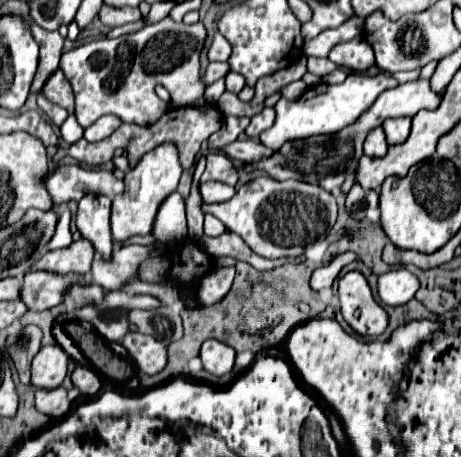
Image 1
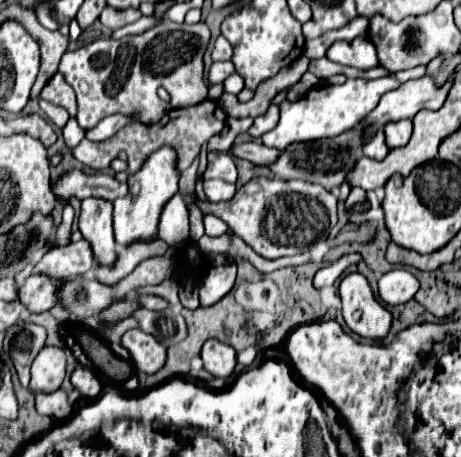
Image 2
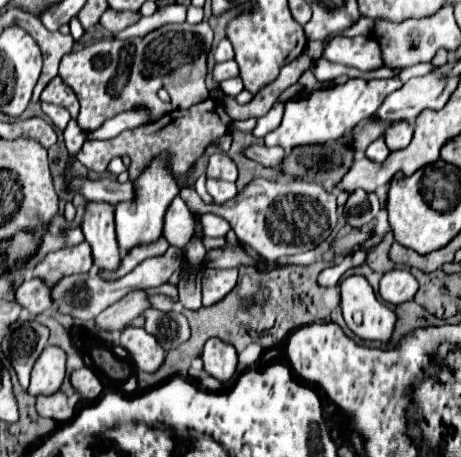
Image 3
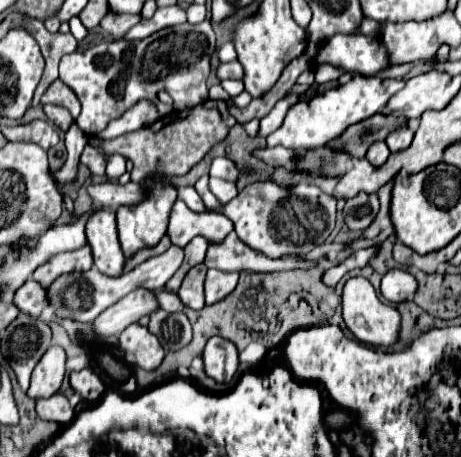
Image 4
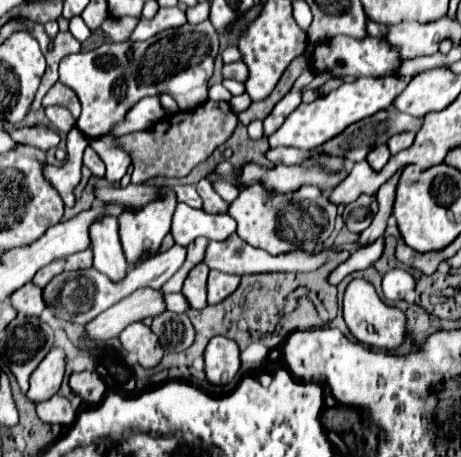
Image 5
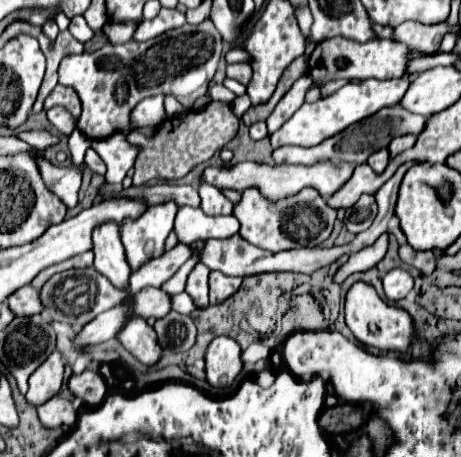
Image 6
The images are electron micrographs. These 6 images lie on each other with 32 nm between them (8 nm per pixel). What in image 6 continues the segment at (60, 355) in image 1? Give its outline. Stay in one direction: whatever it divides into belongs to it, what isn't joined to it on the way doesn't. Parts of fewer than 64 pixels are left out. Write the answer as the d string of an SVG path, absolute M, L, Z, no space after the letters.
M52 352L52 356L30 376L30 388L26 394L28 404L40 406L52 396L60 392L62 386L62 374L64 374L64 362L60 352Z

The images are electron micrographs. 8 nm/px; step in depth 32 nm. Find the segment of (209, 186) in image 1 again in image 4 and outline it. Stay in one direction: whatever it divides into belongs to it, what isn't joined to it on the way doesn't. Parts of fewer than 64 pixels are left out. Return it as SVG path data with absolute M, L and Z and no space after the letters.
M210 178L210 190L218 196L220 202L230 202L232 198L236 198L238 190L236 190L236 184L234 182L228 182L228 180L222 180L222 178Z

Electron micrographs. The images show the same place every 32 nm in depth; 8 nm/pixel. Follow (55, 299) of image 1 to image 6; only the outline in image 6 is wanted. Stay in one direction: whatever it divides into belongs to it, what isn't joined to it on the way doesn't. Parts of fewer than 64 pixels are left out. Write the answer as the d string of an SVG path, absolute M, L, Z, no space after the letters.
M24 286L24 288L16 290L12 296L8 296L6 302L16 316L34 316L34 314L42 312L38 292L32 286Z

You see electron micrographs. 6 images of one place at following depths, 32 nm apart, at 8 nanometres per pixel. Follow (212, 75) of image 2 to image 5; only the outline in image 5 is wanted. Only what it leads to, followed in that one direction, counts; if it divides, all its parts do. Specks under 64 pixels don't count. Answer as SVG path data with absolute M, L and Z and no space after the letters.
M232 62L232 64L226 64L224 70L222 70L224 78L234 78L238 82L246 82L248 80L248 68L244 62Z

